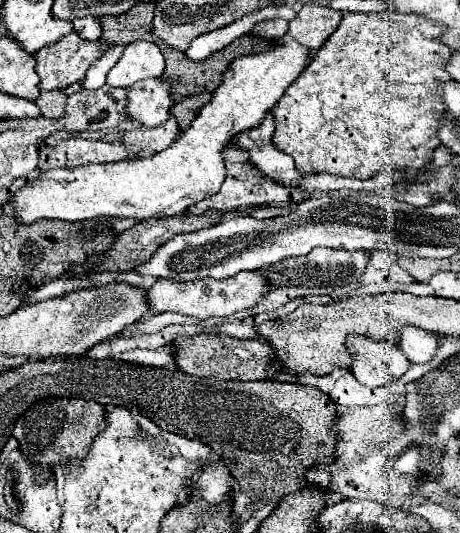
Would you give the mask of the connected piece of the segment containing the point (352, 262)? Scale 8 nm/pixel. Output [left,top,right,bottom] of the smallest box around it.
[263,248,371,286]

